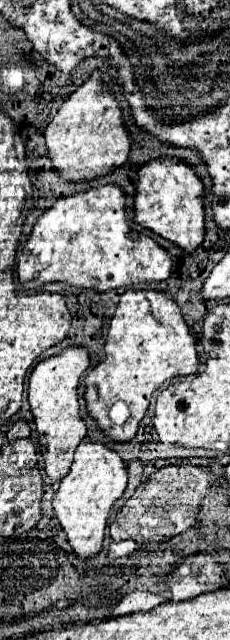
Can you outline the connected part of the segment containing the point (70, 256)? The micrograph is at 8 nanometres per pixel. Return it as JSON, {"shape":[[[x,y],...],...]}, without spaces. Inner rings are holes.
{"shape":[[[107,183],[103,187],[59,197],[53,207],[45,209],[35,221],[17,263],[17,275],[23,289],[35,291],[35,279],[37,285],[63,281],[73,287],[95,291],[167,279],[173,267],[171,255],[151,237],[129,227],[125,201],[127,193],[119,185]]]}

